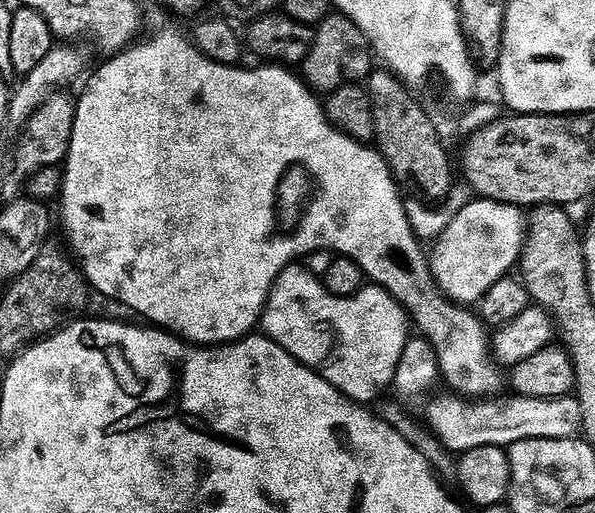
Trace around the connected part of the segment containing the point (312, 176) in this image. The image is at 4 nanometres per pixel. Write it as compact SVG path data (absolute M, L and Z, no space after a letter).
M171 26L155 30L145 38L119 54L108 57L104 61L107 63L91 79L86 79L87 87L84 88L83 95L78 95L75 107L73 140L67 153L61 187L63 230L67 233L74 261L96 295L104 294L104 299L120 302L130 313L132 310L133 313L140 314L143 317L140 319L169 334L176 334L193 346L225 346L229 342L248 337L260 325L273 284L286 266L292 265L296 260L306 259L309 254L334 252L353 259L374 285L388 290L405 307L410 321L419 325L418 333L435 350L442 381L447 381L454 393L468 400L491 400L504 393L505 374L492 354L488 327L478 313L451 301L439 289L431 274L431 263L425 250L423 254L424 243L411 227L407 202L401 188L391 175L387 161L379 155L374 145L359 142L338 130L327 119L327 111L320 95L294 69L286 65L257 64L259 66L252 70L243 70L242 65L217 64L200 52L188 35L186 38L185 35L178 34Z

